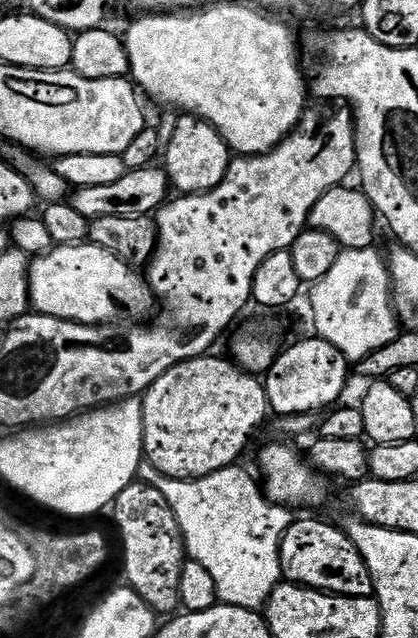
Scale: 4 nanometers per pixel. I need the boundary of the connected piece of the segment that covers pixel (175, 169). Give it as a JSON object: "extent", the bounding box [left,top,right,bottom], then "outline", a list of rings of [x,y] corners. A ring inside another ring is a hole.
{"extent":[163,113,230,195],"outline":[[[188,113],[178,118],[171,143],[163,150],[163,166],[169,174],[172,190],[181,195],[200,195],[202,191],[219,186],[229,168],[230,158],[229,146],[220,133],[205,120]]]}

